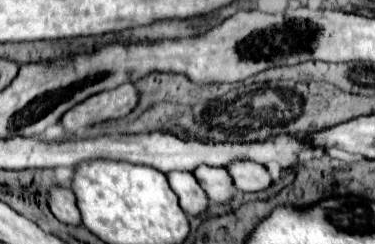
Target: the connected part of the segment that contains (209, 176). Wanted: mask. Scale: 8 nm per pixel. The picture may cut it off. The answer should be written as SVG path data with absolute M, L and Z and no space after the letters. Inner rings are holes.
M197 167L195 177L199 181L199 185L205 189L205 193L209 195L209 199L213 203L225 205L233 199L233 179L225 169L219 167Z

